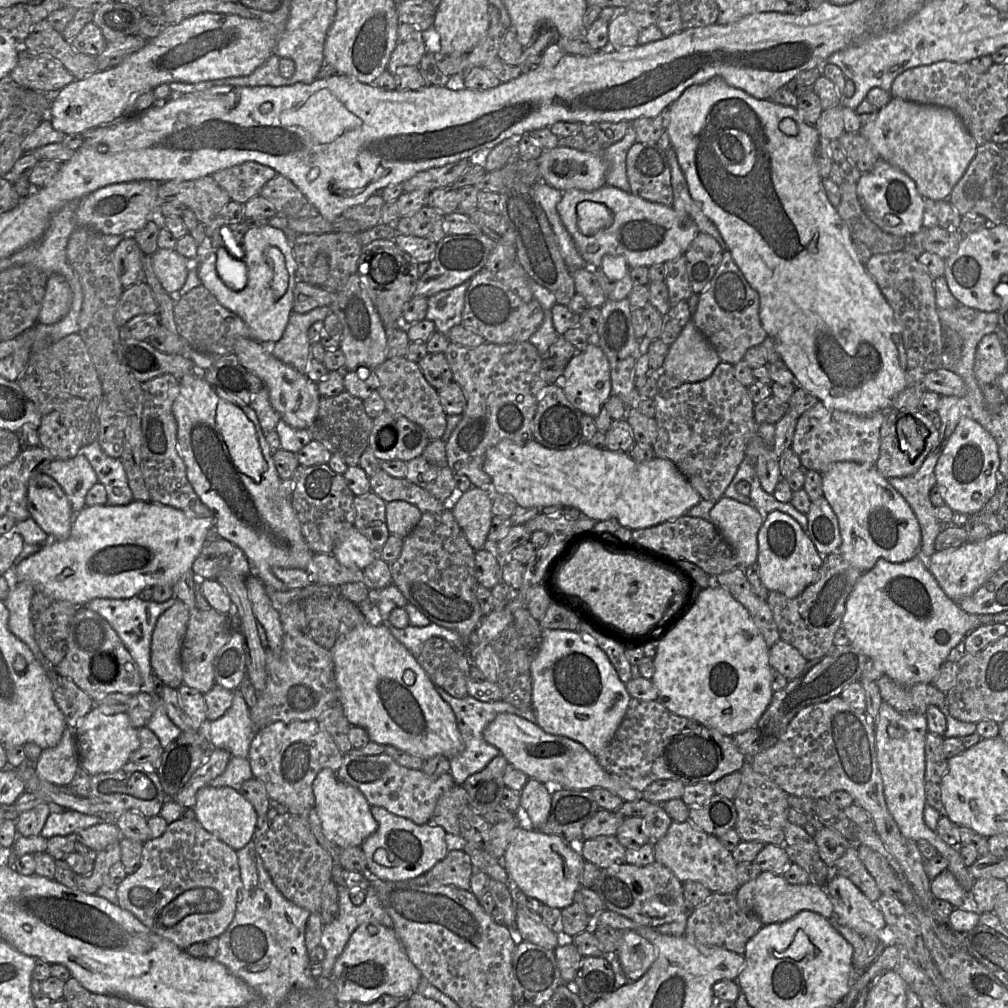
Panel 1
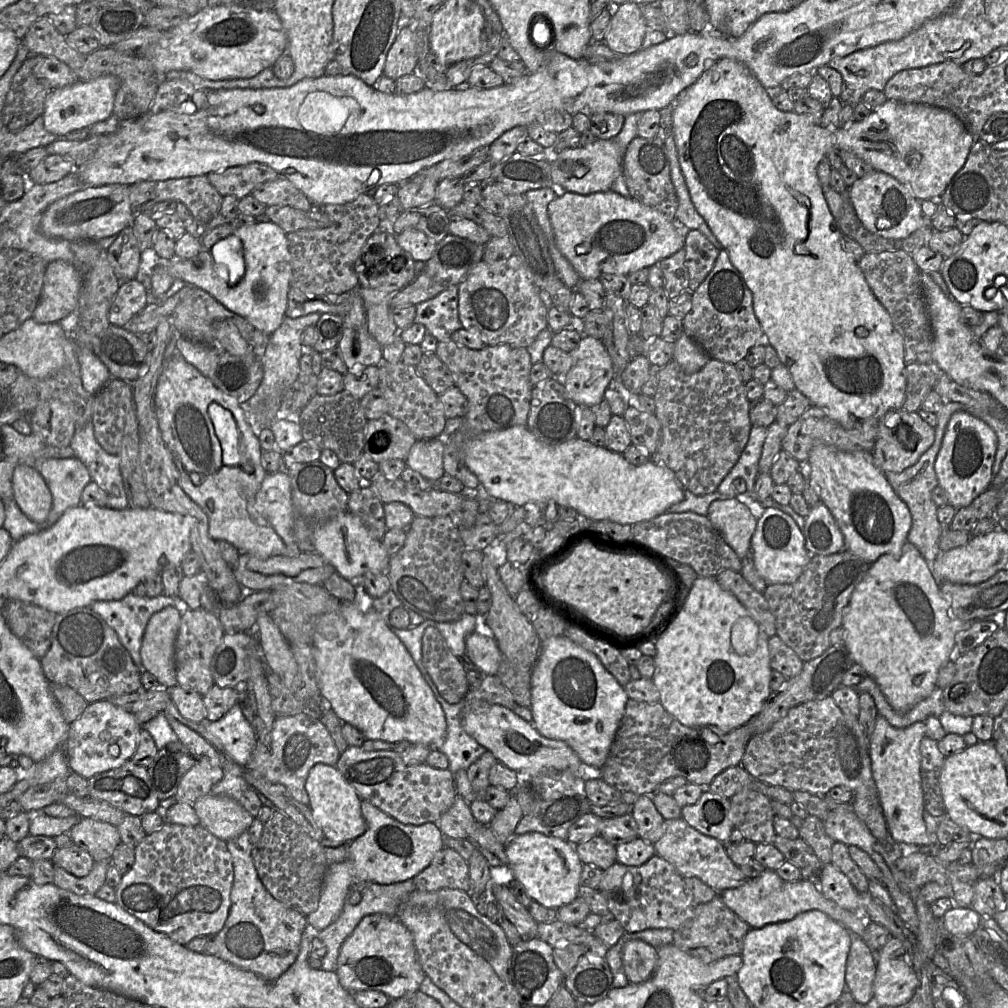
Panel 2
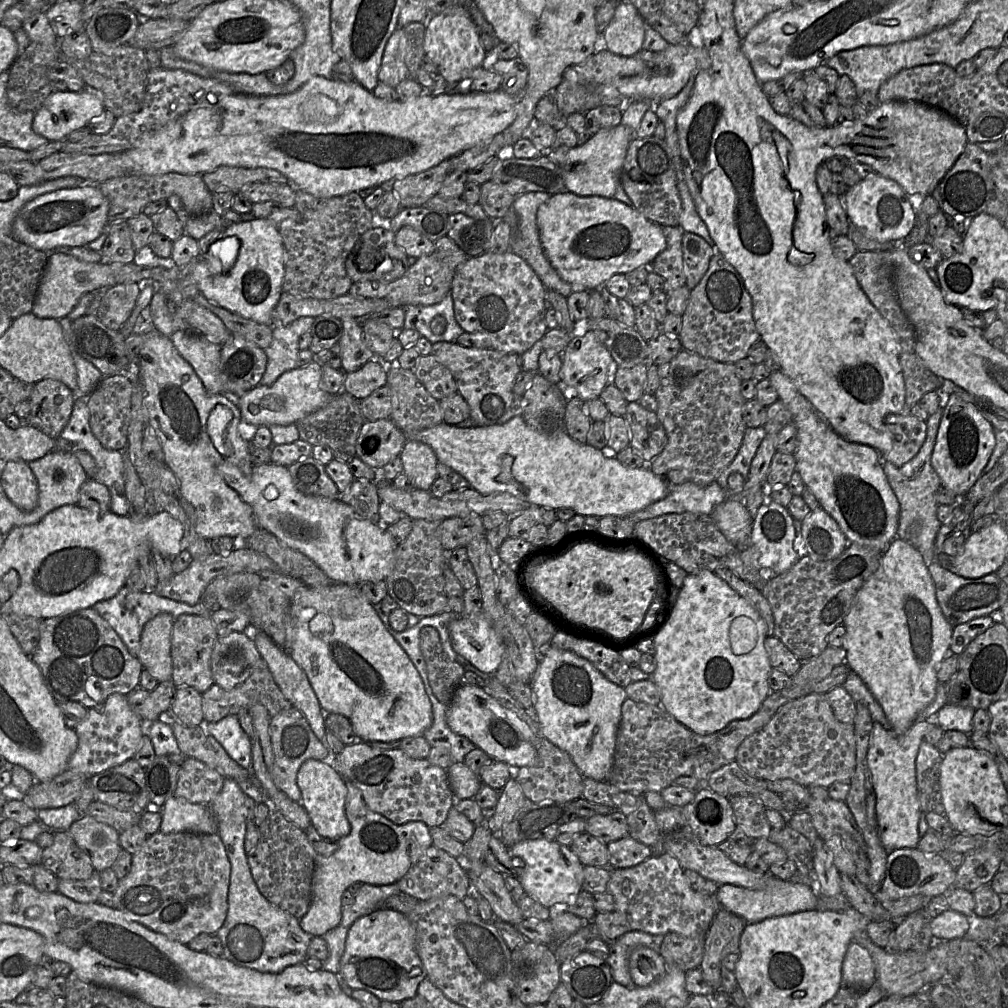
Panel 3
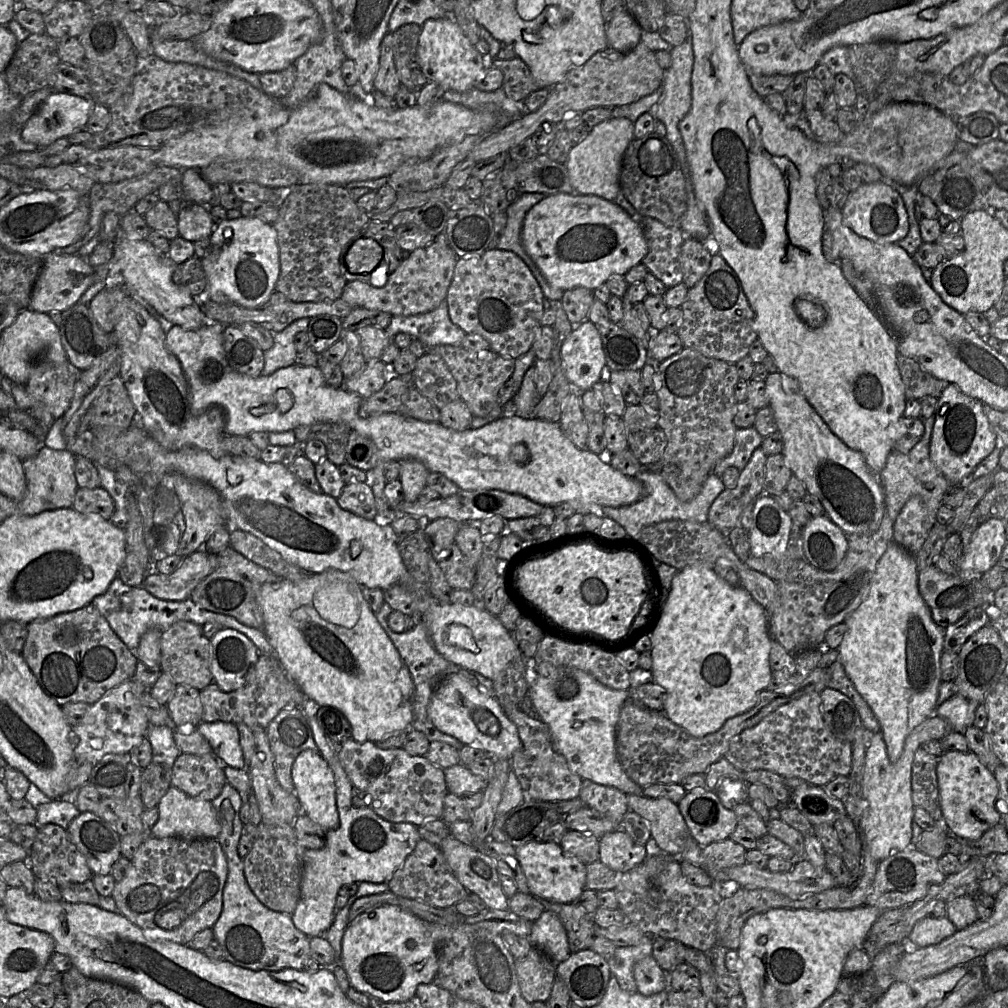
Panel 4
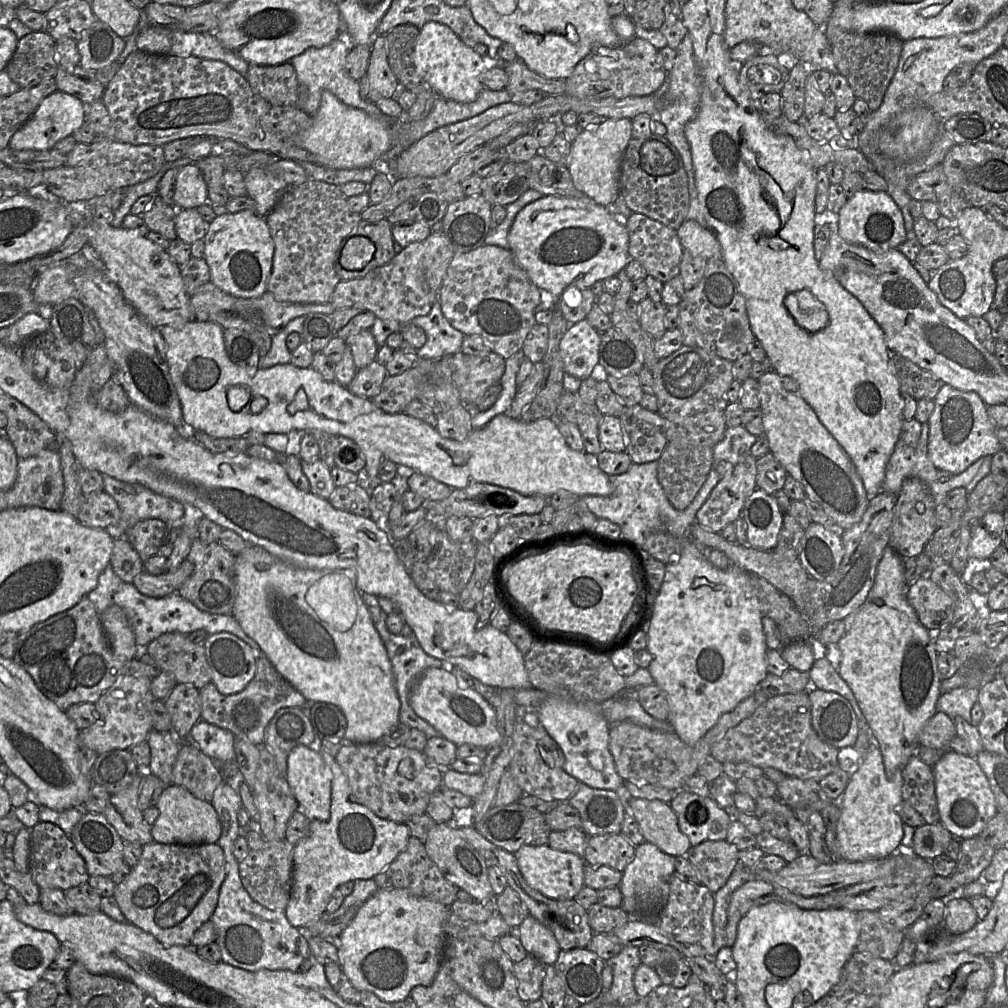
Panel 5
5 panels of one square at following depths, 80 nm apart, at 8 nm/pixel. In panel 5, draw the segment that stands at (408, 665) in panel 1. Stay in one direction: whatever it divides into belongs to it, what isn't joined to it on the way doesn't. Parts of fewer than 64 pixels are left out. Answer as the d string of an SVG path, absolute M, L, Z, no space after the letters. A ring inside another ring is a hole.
M249 545L236 554L233 569L236 598L232 616L258 645L278 673L309 703L336 705L345 715L344 740L378 742L399 721L400 700L387 650L355 584L352 569L305 569L293 566L265 549Z

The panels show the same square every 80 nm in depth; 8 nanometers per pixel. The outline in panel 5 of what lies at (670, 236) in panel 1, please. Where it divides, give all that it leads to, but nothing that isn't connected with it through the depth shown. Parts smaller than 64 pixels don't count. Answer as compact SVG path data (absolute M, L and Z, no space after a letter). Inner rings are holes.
M545 195L516 215L508 234L509 250L532 282L555 297L569 287L590 288L596 281L616 276L631 259L623 220L587 196Z

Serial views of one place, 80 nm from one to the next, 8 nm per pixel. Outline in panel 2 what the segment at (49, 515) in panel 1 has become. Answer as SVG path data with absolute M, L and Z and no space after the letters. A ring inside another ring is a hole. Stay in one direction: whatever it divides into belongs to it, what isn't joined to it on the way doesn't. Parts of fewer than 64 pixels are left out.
M17 465L13 472L12 489L13 499L20 510L32 521L45 523L53 498L41 474L30 465Z

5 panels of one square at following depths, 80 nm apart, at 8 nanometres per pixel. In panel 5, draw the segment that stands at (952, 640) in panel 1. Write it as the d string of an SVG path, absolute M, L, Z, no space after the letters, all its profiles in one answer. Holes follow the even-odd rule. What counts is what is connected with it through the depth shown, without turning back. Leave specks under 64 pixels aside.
M886 547L864 603L845 620L846 631L837 642L841 653L839 675L852 690L878 745L886 774L903 769L917 753L919 735L936 712L941 694L934 633L920 622L907 600L903 558Z

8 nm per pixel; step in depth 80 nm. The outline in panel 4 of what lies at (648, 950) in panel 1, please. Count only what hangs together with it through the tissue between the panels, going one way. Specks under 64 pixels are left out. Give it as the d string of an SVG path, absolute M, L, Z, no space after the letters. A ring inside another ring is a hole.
M647 956L634 966L634 979L637 992L651 996L668 989L667 973L652 956Z

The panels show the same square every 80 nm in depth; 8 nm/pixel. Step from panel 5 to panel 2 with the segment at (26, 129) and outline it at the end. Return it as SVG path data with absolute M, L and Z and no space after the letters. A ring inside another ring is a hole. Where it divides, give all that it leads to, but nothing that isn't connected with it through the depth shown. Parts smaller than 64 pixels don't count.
M103 75L90 81L77 80L69 86L52 90L46 99L41 116L45 129L61 138L73 130L89 127L108 118L113 114L114 97L119 86L118 77Z

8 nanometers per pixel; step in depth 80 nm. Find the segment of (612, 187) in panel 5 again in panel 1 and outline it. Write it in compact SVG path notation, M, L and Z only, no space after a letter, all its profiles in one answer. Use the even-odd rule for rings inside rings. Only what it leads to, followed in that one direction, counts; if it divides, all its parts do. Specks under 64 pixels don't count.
M557 146L544 150L537 161L542 181L561 191L593 191L606 185L601 153Z

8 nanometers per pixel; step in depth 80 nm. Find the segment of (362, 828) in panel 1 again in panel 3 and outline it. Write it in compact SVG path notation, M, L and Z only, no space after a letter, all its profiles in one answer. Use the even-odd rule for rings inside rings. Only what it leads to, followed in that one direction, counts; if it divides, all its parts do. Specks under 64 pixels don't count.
M306 760L297 773L297 784L302 796L300 803L308 813L318 834L331 841L338 841L351 830L345 813L347 796L345 783L343 777L332 766L320 760Z

